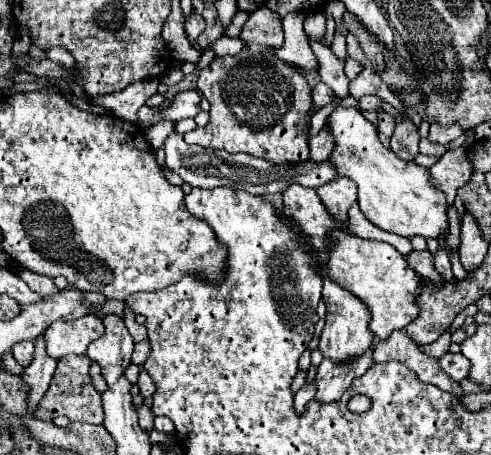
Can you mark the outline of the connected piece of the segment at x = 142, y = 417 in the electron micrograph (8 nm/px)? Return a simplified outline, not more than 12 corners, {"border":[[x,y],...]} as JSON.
{"border":[[139,405],[139,425],[153,431],[153,411],[147,405]]}

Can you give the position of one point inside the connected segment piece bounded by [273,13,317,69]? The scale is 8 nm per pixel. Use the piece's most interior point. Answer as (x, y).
(295, 49)

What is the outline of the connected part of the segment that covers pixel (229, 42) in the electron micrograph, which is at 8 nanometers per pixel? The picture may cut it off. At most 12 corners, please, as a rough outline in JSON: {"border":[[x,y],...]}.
{"border":[[219,37],[215,55],[237,55],[247,47],[241,37]]}

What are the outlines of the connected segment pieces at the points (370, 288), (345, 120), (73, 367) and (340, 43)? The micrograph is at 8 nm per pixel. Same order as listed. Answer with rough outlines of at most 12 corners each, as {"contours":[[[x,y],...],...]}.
{"contours":[[[327,231],[311,267],[357,295],[387,339],[417,317],[421,277],[387,243]],[[355,107],[325,121],[329,157],[377,227],[447,231],[429,171],[399,159]],[[65,355],[35,415],[101,425],[87,355]],[[335,33],[333,53],[343,63],[347,61],[345,37]]]}

